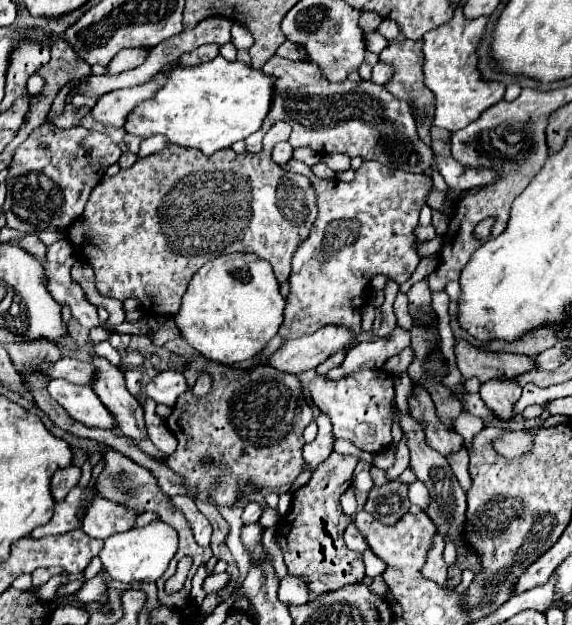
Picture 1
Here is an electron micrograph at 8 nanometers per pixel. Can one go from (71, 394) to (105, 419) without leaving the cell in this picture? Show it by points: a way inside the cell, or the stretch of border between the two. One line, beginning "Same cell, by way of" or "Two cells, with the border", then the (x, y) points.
Same cell, by way of (81, 403)

